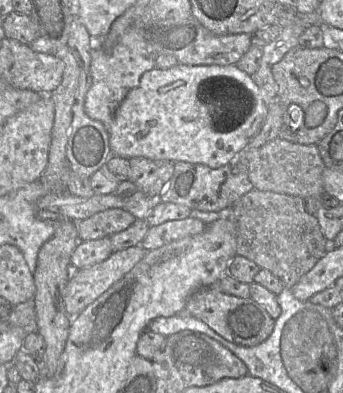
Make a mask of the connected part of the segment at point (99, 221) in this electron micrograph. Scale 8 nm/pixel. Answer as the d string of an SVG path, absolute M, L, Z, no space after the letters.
M110 208L77 222L79 241L110 237L129 228L137 219L130 212Z

